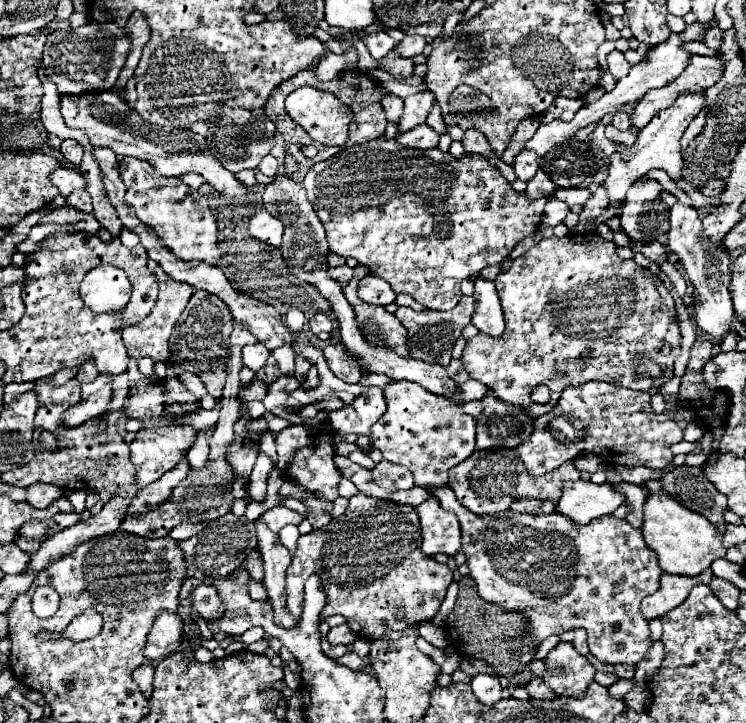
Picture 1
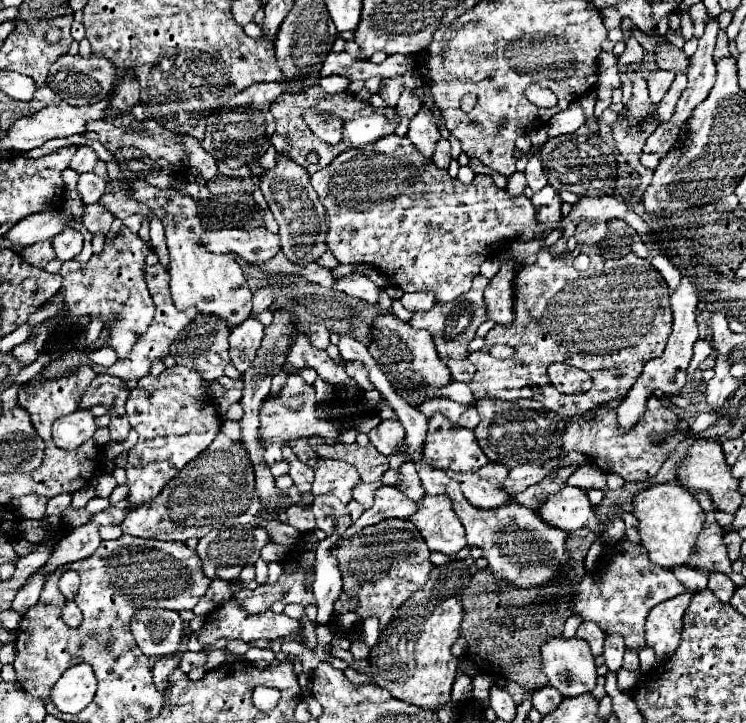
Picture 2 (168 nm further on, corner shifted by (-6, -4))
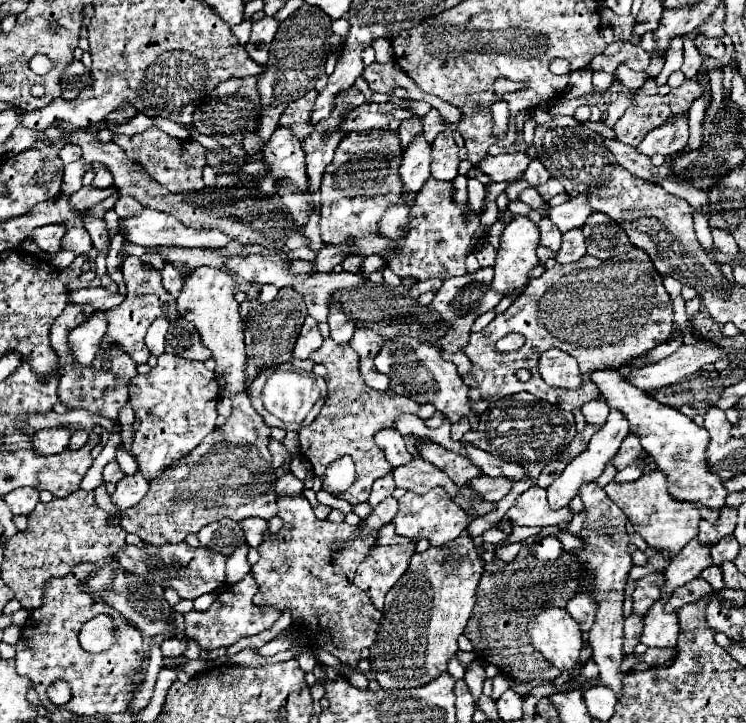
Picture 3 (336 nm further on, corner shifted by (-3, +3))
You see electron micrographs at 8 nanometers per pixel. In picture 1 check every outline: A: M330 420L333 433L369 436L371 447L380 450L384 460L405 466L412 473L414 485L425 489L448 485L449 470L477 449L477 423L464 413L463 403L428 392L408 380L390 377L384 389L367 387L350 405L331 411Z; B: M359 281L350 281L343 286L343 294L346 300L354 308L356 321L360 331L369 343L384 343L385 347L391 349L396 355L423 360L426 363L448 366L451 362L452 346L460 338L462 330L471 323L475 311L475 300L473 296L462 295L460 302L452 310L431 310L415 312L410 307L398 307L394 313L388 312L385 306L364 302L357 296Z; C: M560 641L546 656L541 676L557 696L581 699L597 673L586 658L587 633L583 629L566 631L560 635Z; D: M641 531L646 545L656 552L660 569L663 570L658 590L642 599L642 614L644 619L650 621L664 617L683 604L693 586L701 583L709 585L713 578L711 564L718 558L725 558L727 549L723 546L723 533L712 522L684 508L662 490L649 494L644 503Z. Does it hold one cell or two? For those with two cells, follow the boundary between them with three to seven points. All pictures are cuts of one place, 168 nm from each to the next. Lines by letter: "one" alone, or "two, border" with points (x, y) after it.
A: two, border (383, 389), (386, 407), (383, 414), (370, 427), (369, 435)
B: two, border (395, 314), (395, 317), (406, 331), (408, 356)
C: two, border (561, 641), (567, 640), (585, 656)
D: two, border (709, 569), (707, 568), (698, 575), (692, 576), (663, 573)

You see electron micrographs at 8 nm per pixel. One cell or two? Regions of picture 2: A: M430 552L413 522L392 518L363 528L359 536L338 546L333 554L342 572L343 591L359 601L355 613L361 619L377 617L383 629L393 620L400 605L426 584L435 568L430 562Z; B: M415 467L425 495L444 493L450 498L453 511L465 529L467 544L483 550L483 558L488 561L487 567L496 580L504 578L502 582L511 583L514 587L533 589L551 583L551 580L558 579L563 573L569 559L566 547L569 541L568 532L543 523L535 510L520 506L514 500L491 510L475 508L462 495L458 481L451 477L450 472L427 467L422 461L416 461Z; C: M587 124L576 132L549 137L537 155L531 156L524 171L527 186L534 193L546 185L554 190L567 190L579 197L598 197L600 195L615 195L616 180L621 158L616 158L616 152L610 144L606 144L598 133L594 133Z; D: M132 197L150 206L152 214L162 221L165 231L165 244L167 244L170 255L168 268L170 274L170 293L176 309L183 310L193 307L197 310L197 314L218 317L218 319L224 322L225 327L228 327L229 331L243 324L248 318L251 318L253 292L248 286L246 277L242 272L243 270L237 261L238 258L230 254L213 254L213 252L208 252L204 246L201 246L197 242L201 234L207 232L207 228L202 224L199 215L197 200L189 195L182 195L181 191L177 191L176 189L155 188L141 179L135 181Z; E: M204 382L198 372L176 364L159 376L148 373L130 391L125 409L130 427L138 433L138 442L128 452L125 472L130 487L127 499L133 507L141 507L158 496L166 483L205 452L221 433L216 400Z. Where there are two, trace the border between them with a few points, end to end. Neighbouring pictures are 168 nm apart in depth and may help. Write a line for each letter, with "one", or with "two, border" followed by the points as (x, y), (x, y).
A: one
B: one
C: two, border (538, 154), (545, 178), (549, 184)
D: one
E: one

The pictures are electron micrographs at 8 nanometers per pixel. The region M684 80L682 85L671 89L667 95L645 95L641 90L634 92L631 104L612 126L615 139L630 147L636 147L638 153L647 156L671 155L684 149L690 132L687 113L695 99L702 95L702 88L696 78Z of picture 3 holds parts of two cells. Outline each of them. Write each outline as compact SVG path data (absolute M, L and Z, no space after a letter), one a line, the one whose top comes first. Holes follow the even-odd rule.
M686 78L684 80L682 85L671 89L667 95L645 95L641 90L634 92L634 95L631 97L631 104L629 104L623 115L621 115L618 121L612 126L615 139L620 143L637 148L645 135L647 135L647 132L651 131L651 129L654 129L654 127L658 125L666 124L666 122L675 117L675 115L688 113L691 104L702 95L702 88L696 78Z
M687 113L675 115L664 125L658 125L647 132L637 146L638 153L652 156L655 154L671 155L684 149L689 139L689 119Z

